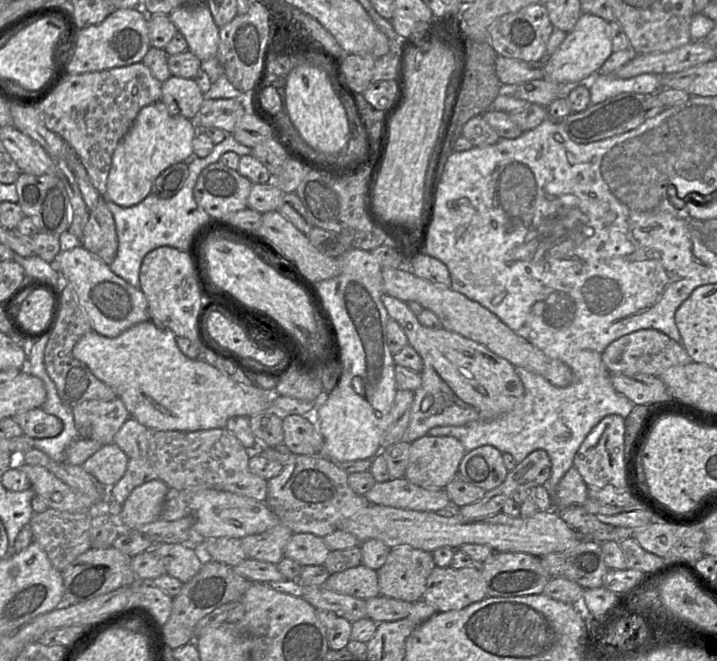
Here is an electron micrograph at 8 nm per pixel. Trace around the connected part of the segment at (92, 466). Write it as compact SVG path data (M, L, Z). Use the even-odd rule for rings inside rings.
M114 442L103 445L82 465L101 484L112 487L124 476L129 457Z

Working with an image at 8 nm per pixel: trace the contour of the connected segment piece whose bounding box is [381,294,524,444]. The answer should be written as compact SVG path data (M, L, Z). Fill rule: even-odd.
M383 294L382 302L389 318L398 322L423 360L421 385L414 391L410 421L403 441L412 443L437 426L462 426L478 420L490 420L513 409L524 393L524 386L508 360L483 344L444 328L423 326L407 303Z

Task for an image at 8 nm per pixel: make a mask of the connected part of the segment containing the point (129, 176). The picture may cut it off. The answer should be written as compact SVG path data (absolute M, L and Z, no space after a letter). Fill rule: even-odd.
M162 101L143 107L112 154L103 198L122 207L143 201L152 193L154 181L164 170L173 164L188 162L194 156L193 140L197 133L193 120L171 115Z

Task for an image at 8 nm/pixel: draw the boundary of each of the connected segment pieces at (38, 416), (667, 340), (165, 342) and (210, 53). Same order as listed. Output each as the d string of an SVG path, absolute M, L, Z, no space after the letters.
M41 407L19 413L13 418L22 428L24 435L34 439L55 437L63 430L61 419L46 413Z
M656 329L638 330L614 340L602 353L602 361L611 374L654 376L659 376L672 366L693 362L682 344Z
M147 320L138 324L133 325L129 329L125 330L119 336L115 338L105 337L96 331L92 330L87 334L83 335L75 344L73 348L74 357L86 364L91 372L101 381L109 385L117 397L119 397L125 407L127 408L130 417L136 419L139 423L147 427L148 429L155 429L161 431L201 431L201 430L210 430L214 428L224 428L227 421L234 416L248 416L252 417L257 414L262 413L267 410L273 404L273 393L267 392L255 385L246 386L240 384L221 371L219 371L215 366L208 363L204 359L190 359L185 356L179 349L176 342L176 335L167 328L157 326L152 320Z
M207 3L177 7L168 16L185 37L191 53L201 61L217 56L220 28L214 22Z

